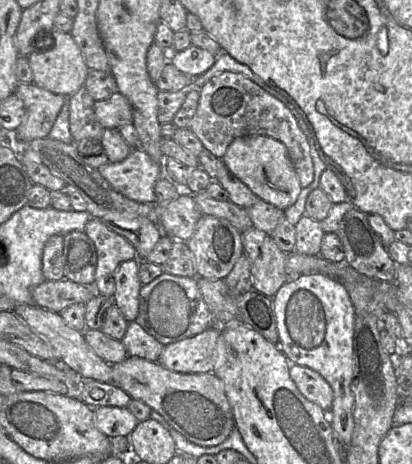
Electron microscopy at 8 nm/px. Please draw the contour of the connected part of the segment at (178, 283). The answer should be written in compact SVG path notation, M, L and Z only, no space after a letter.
M167 272L141 286L138 316L135 321L164 346L194 337L214 323L199 289L197 278L177 276Z

